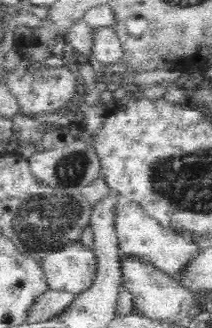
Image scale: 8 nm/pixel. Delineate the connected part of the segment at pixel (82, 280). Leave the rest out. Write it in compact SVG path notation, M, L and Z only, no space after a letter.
M80 242L46 255L41 265L50 290L66 291L76 296L94 285L98 271L95 252Z

